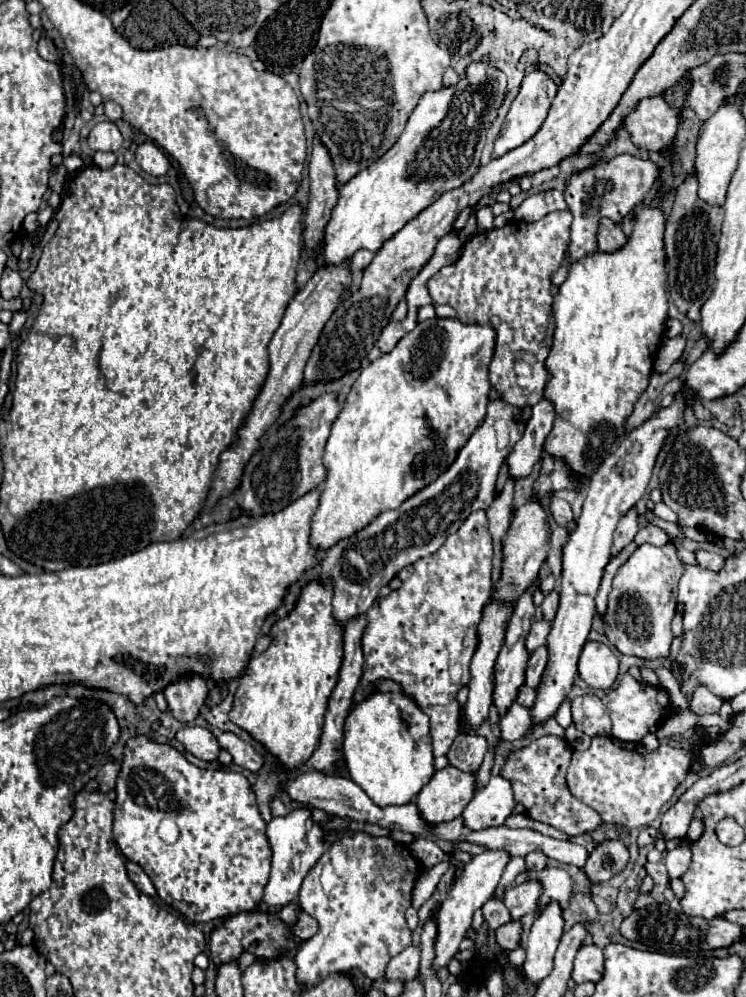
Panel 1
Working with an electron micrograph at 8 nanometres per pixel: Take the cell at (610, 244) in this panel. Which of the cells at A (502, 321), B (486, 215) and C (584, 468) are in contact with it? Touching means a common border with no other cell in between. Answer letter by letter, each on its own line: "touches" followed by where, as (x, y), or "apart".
A: apart
B: apart
C: touches (616, 250)

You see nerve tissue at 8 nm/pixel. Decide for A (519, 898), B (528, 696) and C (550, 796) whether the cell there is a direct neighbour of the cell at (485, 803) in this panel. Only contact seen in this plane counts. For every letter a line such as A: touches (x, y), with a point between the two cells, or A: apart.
A: apart
B: apart
C: touches (510, 785)

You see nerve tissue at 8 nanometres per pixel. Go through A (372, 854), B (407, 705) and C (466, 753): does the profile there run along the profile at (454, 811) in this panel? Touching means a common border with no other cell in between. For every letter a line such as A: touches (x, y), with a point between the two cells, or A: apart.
A: apart
B: touches (423, 786)
C: touches (460, 770)

